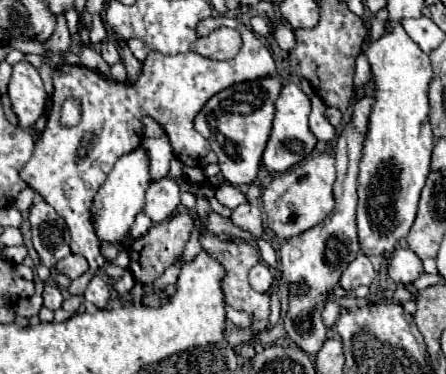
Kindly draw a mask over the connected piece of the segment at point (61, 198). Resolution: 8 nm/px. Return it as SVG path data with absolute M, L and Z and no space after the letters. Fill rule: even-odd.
M209 17L197 25L197 35L209 35L219 27L231 27L241 33L241 49L233 59L217 61L203 55L161 55L151 51L143 61L143 71L135 85L115 83L103 75L85 69L81 65L59 65L53 75L53 109L49 113L45 131L35 143L35 153L23 167L21 177L33 187L69 225L71 251L83 255L91 271L97 273L105 267L101 255L101 243L95 235L91 221L93 197L105 183L115 161L137 149L141 143L141 117L151 115L167 131L175 157L185 165L205 167L217 163L217 155L211 151L207 139L193 129L193 119L201 107L219 91L253 79L275 75L275 63L267 47L249 31L241 21L229 17ZM65 99L77 99L81 103L81 121L75 127L63 127L59 123L61 105Z

